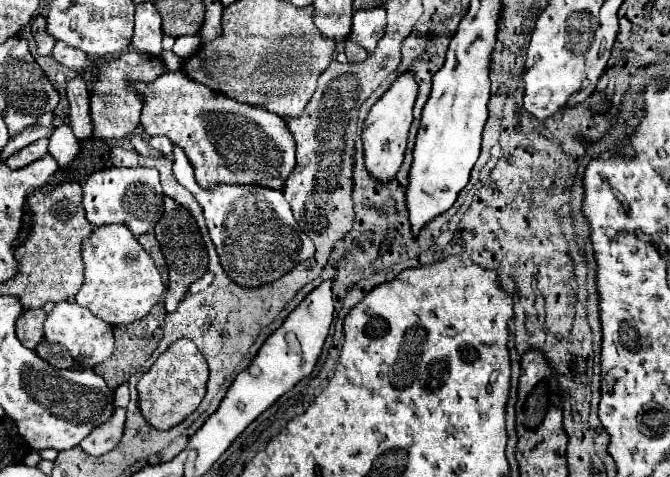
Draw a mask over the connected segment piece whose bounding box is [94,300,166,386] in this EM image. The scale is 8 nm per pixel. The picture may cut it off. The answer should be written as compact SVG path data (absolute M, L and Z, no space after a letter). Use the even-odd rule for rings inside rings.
M160 300L160 304L152 306L152 312L148 312L148 316L144 316L132 324L126 324L126 326L114 326L114 336L116 336L114 354L94 368L96 374L100 374L108 382L108 386L120 386L132 374L136 374L140 370L140 366L150 358L150 354L156 350L156 346L162 338L164 316L166 316L166 310L164 310L164 302Z

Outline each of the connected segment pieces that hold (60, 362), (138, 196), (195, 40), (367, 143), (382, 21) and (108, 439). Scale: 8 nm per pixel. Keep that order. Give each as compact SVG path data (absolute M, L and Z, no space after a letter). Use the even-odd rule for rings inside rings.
M42 340L36 346L36 352L42 360L46 360L48 364L54 364L54 368L72 368L74 366L74 358L70 356L70 352L60 346L60 344L52 344L48 340Z
M118 166L96 170L82 184L82 206L84 206L86 218L92 226L104 226L104 224L112 224L112 222L126 224L130 228L130 232L138 238L138 236L146 234L148 230L152 230L158 224L160 216L164 214L164 192L160 186L158 170L154 170L154 168L118 168Z
M194 34L194 36L182 36L182 38L176 38L174 54L188 58L188 56L192 56L192 54L200 48L200 44L202 44L202 40L200 40L200 36L198 36L198 34Z
M404 72L400 80L392 84L392 88L372 106L372 110L366 116L364 132L362 132L364 166L368 168L368 174L374 180L380 180L380 184L388 184L402 166L406 138L408 138L410 124L412 124L412 106L416 102L416 92L418 92L418 84L412 72Z
M362 8L362 10L356 10L354 14L352 34L348 40L372 52L380 36L384 36L384 28L386 28L386 10L384 8Z
M116 408L116 412L112 414L112 418L108 422L104 422L100 428L96 428L92 434L88 434L80 442L80 448L90 456L100 456L100 454L114 450L122 438L124 420L126 420L126 410Z

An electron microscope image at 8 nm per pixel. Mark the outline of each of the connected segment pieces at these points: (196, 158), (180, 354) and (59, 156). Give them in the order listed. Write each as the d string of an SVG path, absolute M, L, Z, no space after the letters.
M168 72L156 78L152 84L136 84L136 88L144 96L142 128L150 136L160 134L170 138L172 144L180 146L194 166L196 182L202 188L212 188L216 184L262 184L264 188L280 190L284 186L296 164L296 148L292 134L288 132L288 126L280 116L270 114L258 106L240 104L204 84L190 80L182 72Z
M188 338L176 340L166 352L158 356L152 368L140 378L138 382L140 410L150 426L154 426L156 430L170 430L200 406L206 394L206 382L208 382L208 364L206 358L198 352L196 344Z
M62 124L54 130L54 134L50 136L48 152L58 160L60 166L68 166L74 160L74 156L78 154L78 140L70 126Z

